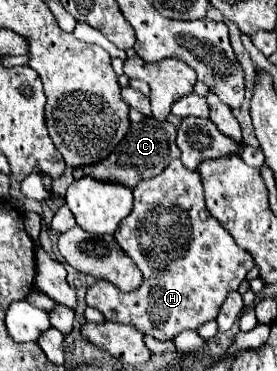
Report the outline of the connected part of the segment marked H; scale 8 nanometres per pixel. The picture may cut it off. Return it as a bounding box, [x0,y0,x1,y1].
[87,159,255,341]

